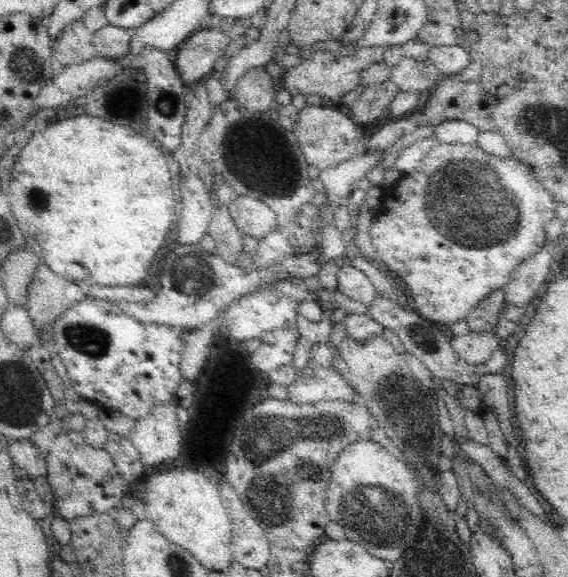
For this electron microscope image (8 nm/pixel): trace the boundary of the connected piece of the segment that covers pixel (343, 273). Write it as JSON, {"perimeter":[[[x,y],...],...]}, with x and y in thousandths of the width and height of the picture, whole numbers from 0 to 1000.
{"perimeter":[[[606,456],[593,473],[595,499],[606,511],[618,520],[639,525],[650,534],[650,527],[662,520],[662,503],[650,482],[621,463],[618,456]]]}

